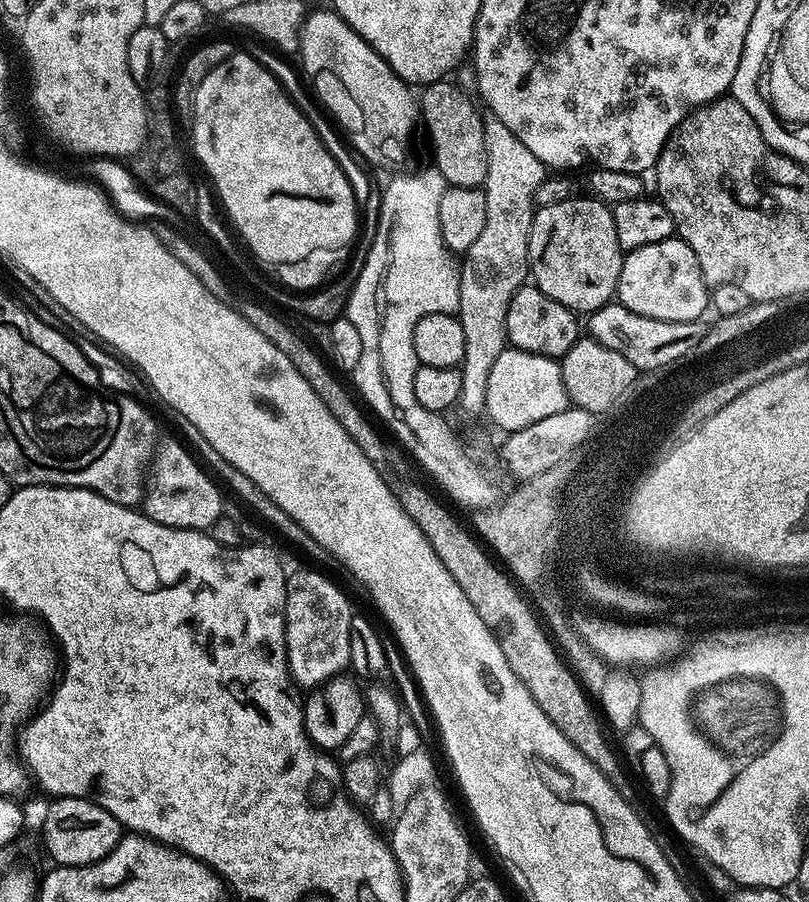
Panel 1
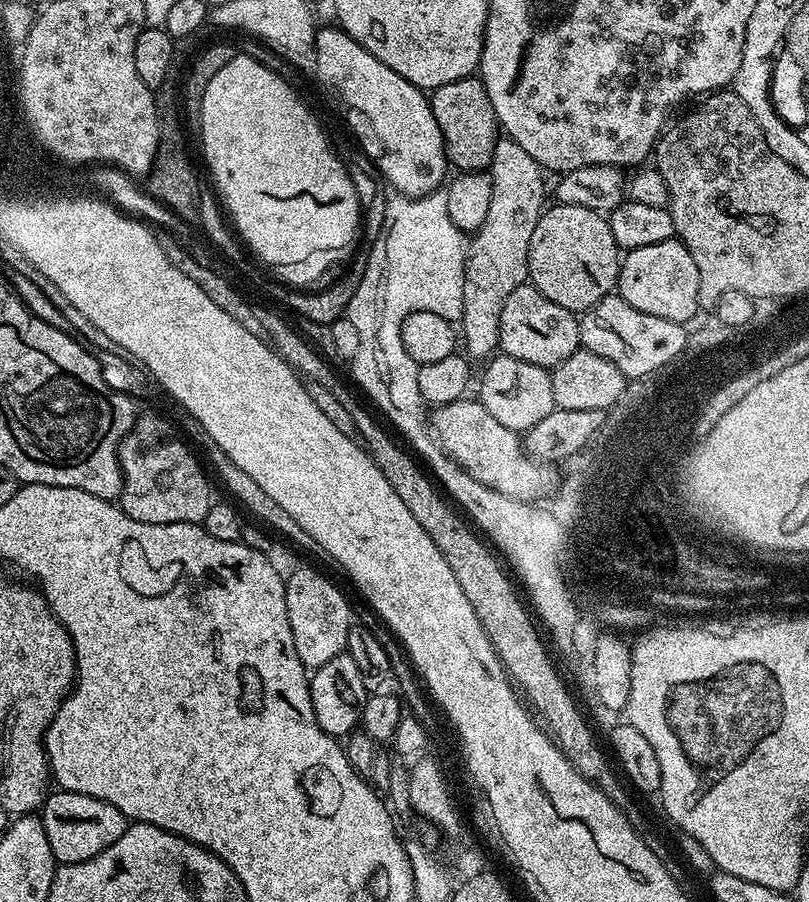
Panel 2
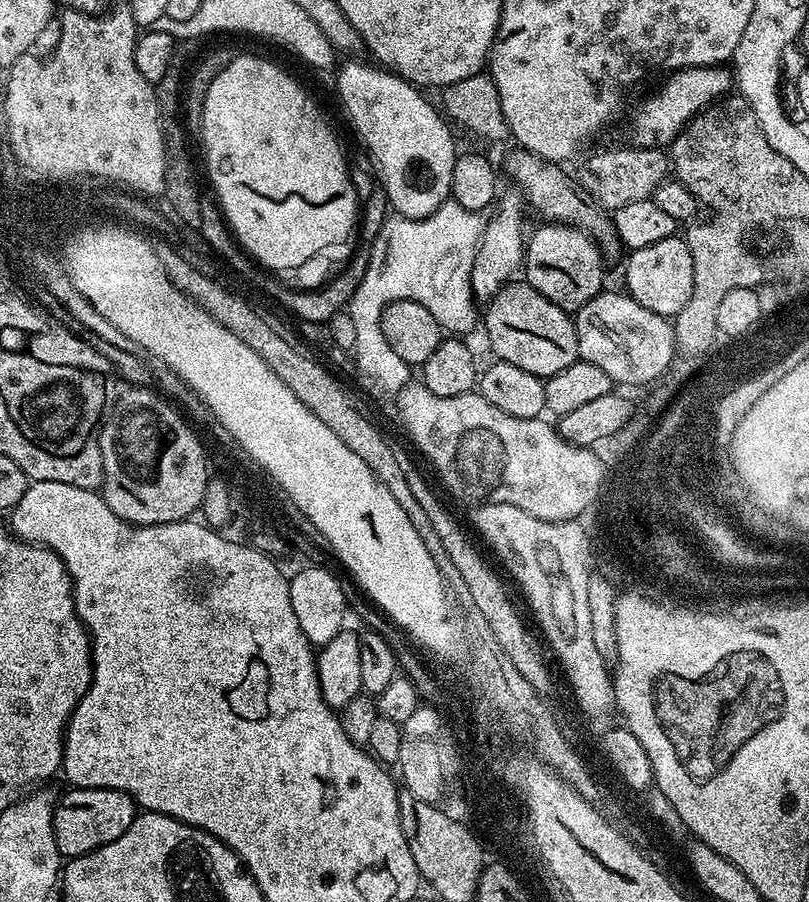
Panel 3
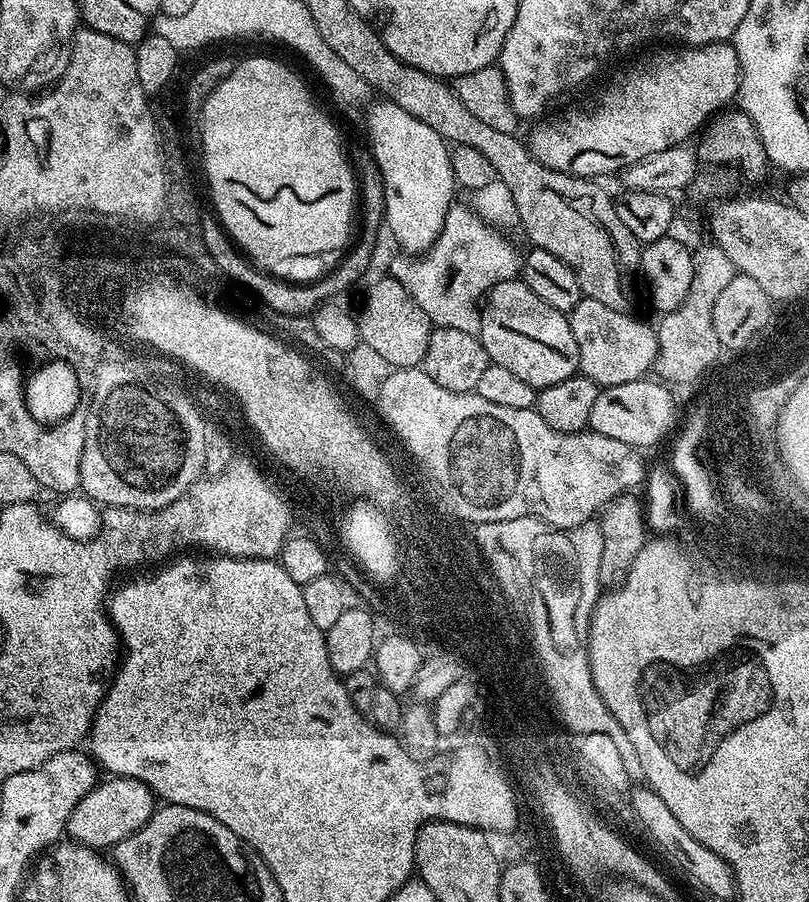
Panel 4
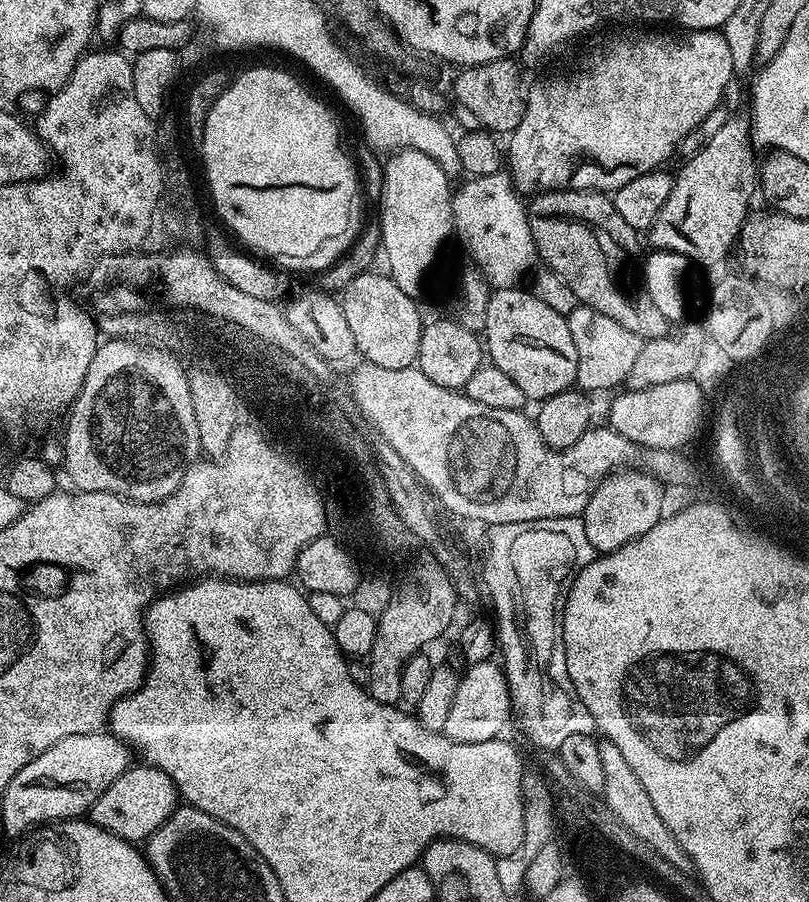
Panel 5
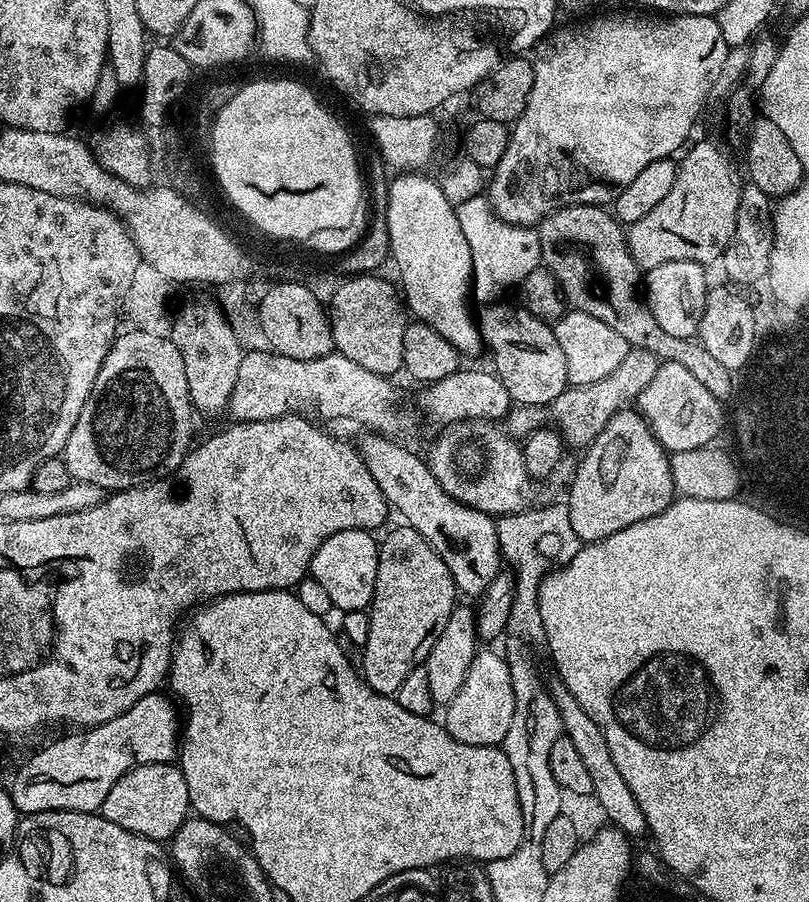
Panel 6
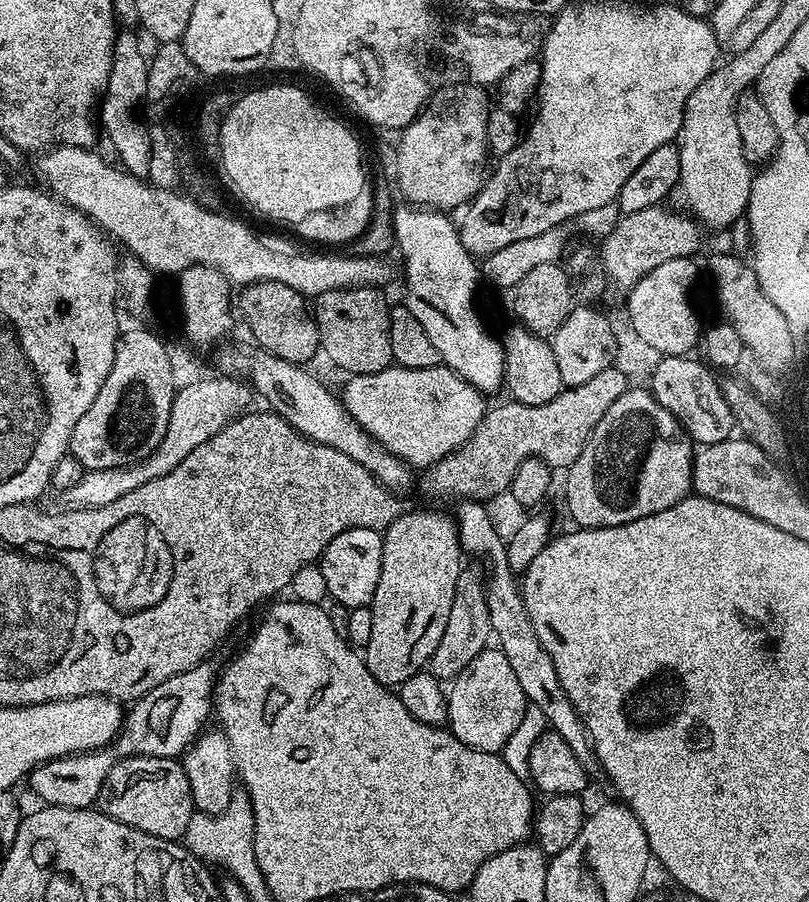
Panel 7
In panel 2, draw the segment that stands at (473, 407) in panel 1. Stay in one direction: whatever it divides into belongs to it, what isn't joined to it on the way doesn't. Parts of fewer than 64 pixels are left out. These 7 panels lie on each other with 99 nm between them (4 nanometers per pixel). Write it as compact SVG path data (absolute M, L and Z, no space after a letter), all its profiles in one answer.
M507 138L497 139L490 171L490 210L486 213L486 222L482 222L480 229L471 237L468 261L464 267L462 344L468 347L467 355L479 362L487 361L497 351L502 306L513 290L528 280L530 238L545 207L545 173L540 164L534 162L534 158L530 158L522 146L518 146L518 142Z

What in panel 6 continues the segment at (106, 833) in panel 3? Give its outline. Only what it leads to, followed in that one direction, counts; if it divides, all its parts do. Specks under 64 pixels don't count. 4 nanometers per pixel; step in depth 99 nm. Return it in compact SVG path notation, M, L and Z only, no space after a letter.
M175 763L147 764L132 768L106 794L100 812L110 822L122 826L139 836L150 838L154 842L171 841L172 835L183 826L190 816L186 778Z

